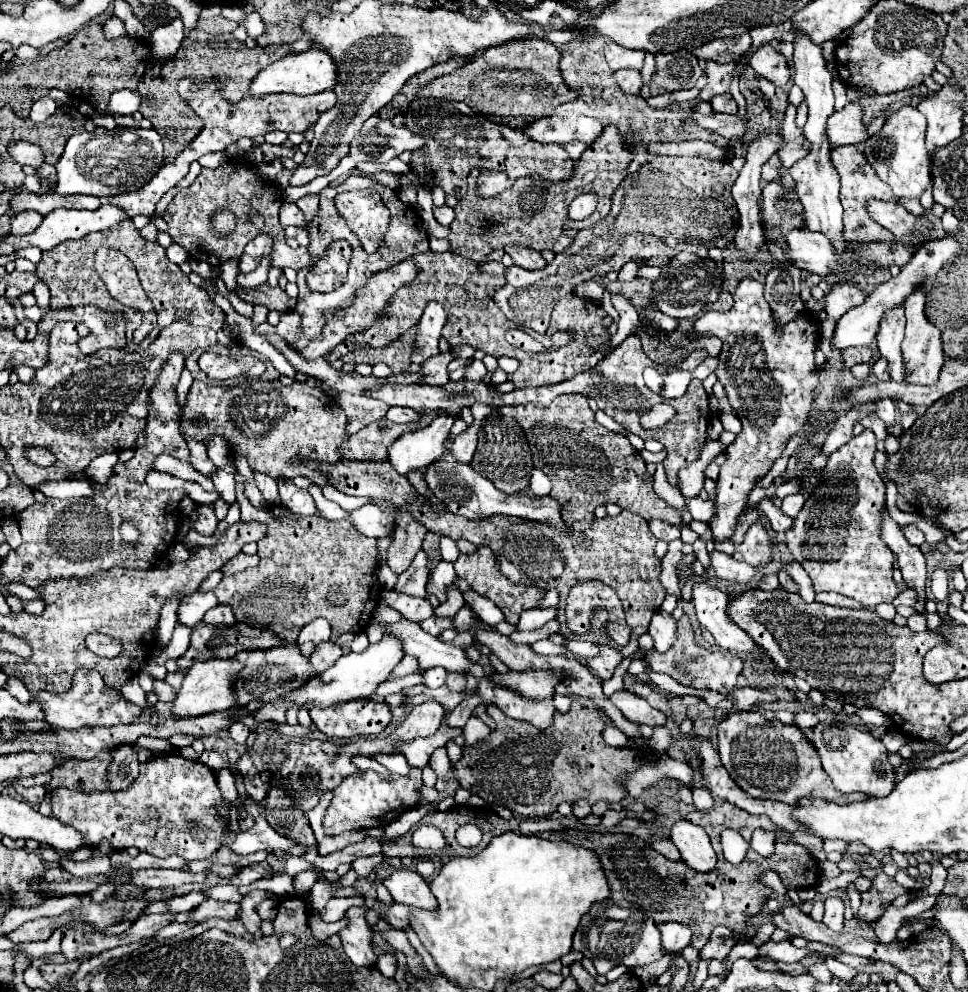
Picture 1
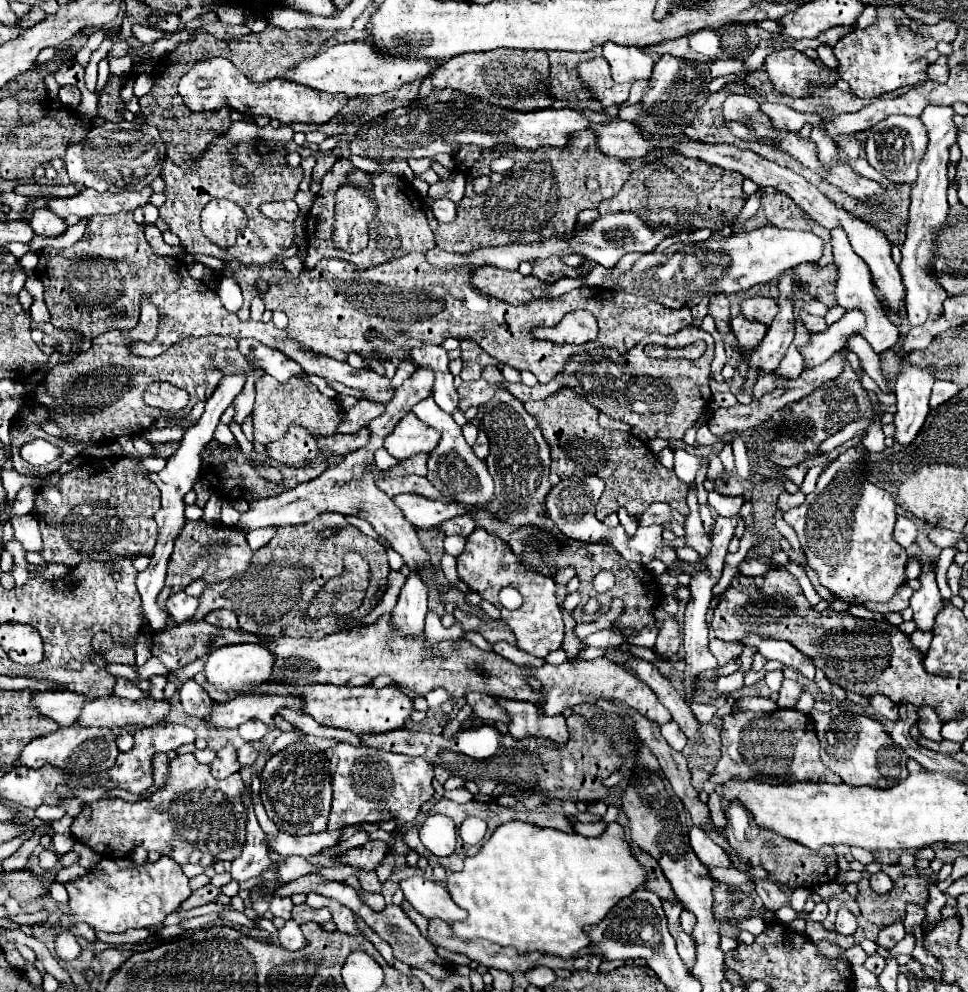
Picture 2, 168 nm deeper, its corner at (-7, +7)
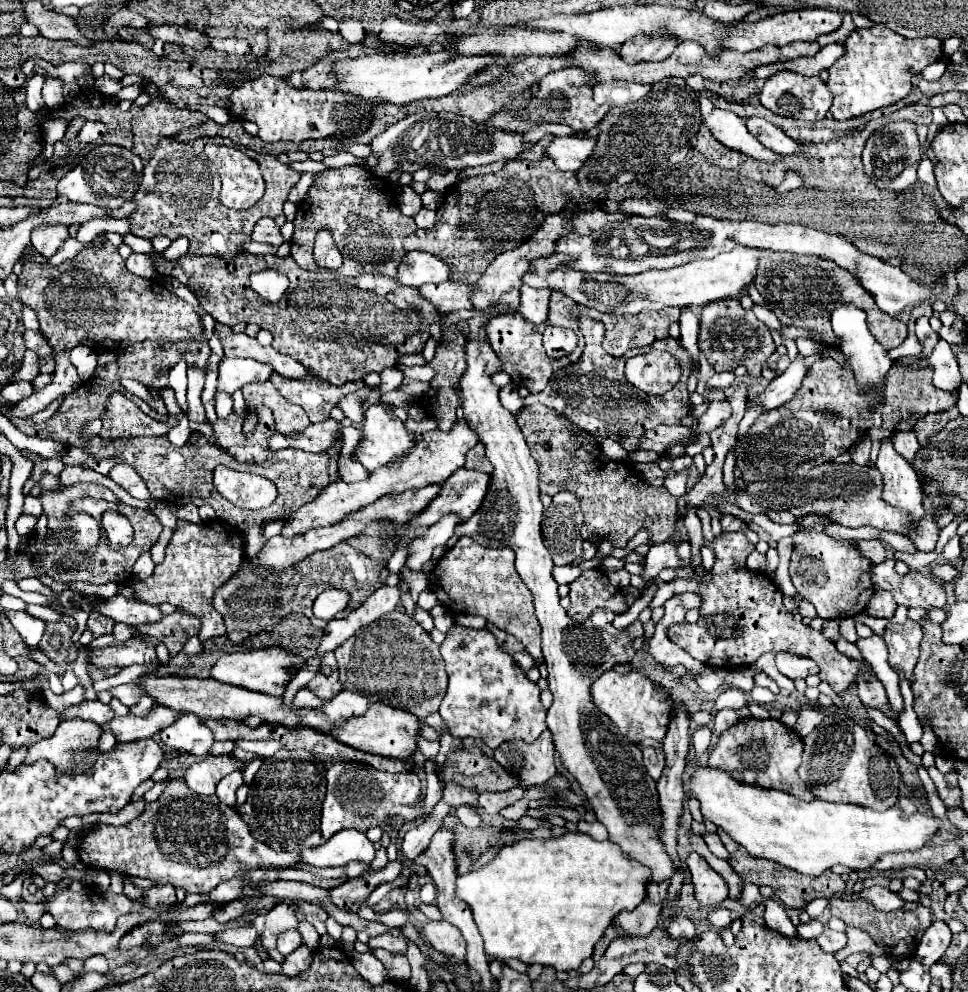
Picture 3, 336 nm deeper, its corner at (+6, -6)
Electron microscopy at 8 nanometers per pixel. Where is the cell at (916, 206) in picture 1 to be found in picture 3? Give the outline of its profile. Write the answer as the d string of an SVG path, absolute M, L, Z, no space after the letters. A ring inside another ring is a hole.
M746 119L746 127L748 131L770 151L778 153L778 155L792 155L798 149L798 143L792 141L782 129L778 129L776 125L764 121L764 119Z

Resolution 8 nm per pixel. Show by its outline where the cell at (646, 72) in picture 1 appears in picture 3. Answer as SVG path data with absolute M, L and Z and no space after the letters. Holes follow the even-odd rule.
M554 137L544 155L552 159L560 171L578 171L594 147L594 137Z

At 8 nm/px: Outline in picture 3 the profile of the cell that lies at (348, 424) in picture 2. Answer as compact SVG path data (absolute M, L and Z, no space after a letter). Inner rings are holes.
M328 419L322 423L308 425L304 431L298 431L296 435L280 435L276 431L272 433L268 447L272 447L272 451L292 447L302 451L322 453L322 451L328 451L328 447L336 441L336 437L338 437L338 423L334 419Z

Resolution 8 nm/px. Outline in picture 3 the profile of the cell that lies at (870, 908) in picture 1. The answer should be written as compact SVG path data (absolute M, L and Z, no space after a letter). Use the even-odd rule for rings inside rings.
M832 897L830 899L830 913L834 917L842 919L846 925L852 925L852 927L866 931L872 937L872 941L884 949L884 953L888 957L914 957L916 943L920 943L920 935L924 935L924 931L932 925L930 911L922 903L908 903L900 911L884 913L884 911L876 911L868 901L864 901L860 897L856 897L856 899Z

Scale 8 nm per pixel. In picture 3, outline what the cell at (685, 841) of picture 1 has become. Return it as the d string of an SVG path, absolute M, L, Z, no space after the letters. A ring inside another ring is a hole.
M690 853L686 865L692 875L696 901L708 909L720 907L722 901L728 897L726 881L698 853Z

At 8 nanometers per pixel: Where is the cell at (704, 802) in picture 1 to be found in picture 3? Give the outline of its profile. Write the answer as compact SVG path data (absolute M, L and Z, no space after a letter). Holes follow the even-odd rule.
M704 833L702 837L706 839L708 849L710 849L716 857L720 857L720 859L724 859L724 861L728 861L728 859L730 859L730 853L722 847L722 841L720 841L720 837L718 837L716 833Z

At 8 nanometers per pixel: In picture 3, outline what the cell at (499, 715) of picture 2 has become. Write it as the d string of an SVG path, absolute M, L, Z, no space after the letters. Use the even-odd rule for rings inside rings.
M452 625L446 633L446 639L440 645L442 659L446 663L446 673L448 673L448 689L440 705L440 715L448 727L450 735L456 735L458 739L482 739L492 751L502 745L504 741L512 739L522 739L526 743L534 743L540 733L546 729L546 711L540 701L540 687L532 683L526 673L520 669L520 665L500 649L496 637L486 631L486 629L468 629L462 625Z

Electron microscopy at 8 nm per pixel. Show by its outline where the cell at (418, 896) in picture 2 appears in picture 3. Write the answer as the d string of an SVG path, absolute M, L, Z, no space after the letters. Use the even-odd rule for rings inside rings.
M428 921L422 927L422 935L428 939L428 943L438 949L440 953L452 953L454 959L464 961L464 951L466 951L466 943L464 937L460 935L460 931L450 925L448 921Z

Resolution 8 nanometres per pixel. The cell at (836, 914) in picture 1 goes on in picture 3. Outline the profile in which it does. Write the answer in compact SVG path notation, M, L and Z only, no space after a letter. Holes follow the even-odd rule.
M826 927L826 929L816 937L816 941L820 943L822 951L826 951L826 953L836 953L838 949L842 949L842 947L846 945L846 933L838 933L838 931L832 931L832 929Z

